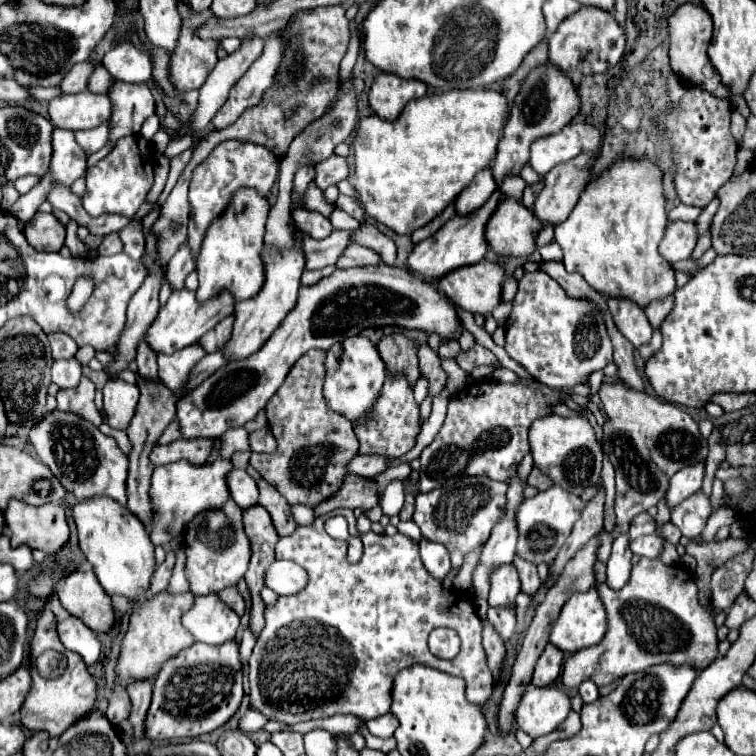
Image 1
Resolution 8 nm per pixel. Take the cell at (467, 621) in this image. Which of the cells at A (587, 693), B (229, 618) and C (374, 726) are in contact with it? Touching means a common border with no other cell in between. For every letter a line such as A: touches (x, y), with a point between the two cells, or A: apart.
A: apart
B: apart
C: touches (377, 717)

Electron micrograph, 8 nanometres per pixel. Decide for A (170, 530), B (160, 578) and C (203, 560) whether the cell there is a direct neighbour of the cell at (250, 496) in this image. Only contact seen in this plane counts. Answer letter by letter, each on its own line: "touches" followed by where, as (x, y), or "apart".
A: touches (226, 482)
B: apart
C: touches (236, 503)

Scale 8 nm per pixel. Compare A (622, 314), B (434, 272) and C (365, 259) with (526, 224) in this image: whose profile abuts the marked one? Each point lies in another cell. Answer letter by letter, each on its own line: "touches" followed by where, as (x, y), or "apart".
A: apart
B: touches (488, 221)
C: apart

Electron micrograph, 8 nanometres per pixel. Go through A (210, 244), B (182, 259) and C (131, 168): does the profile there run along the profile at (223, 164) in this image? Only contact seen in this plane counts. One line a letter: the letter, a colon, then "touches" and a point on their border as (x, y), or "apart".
A: touches (225, 209)
B: touches (190, 249)
C: apart

